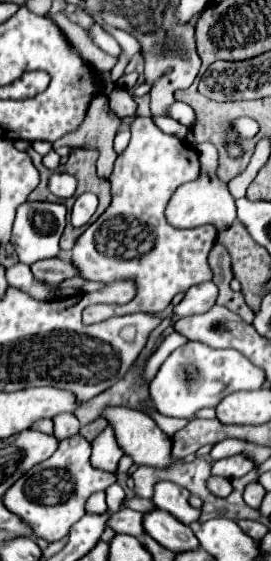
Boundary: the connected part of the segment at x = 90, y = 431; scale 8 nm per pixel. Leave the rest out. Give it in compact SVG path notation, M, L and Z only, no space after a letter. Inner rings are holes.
M99 417L99 419L91 421L91 423L87 423L85 427L81 427L79 433L81 433L87 441L93 441L93 439L103 431L103 427L107 427L107 419L105 419L105 417Z

